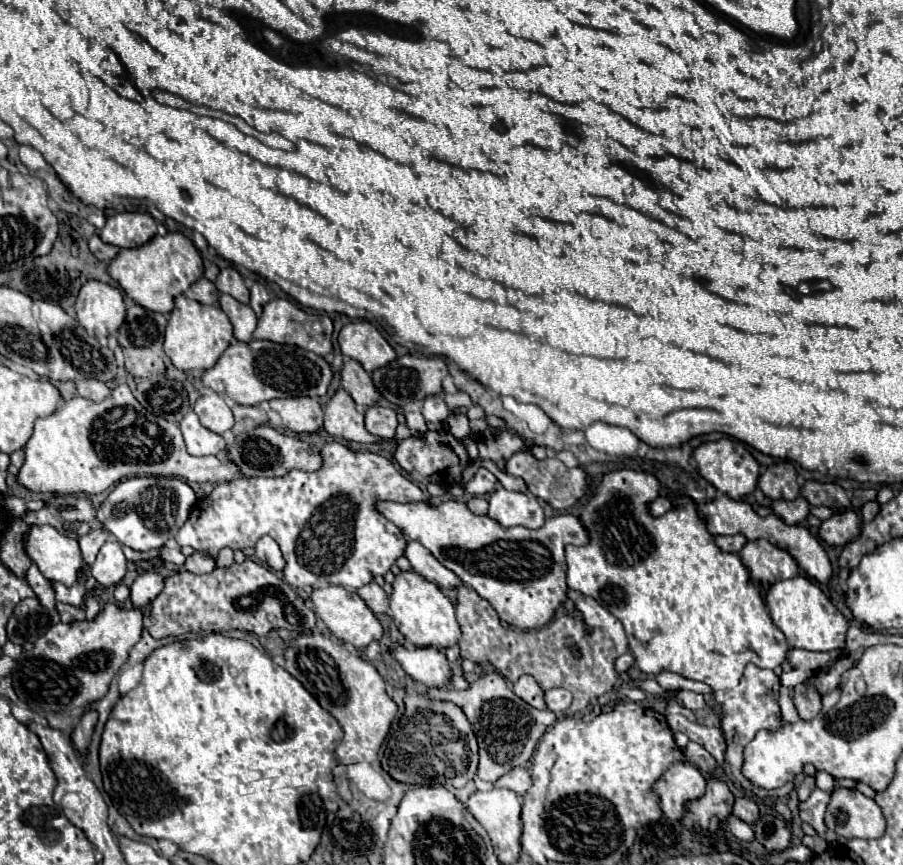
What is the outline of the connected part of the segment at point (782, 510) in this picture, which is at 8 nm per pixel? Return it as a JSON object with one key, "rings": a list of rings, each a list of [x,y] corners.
{"rings":[[[796,497],[796,499],[792,499],[792,501],[788,501],[788,499],[778,499],[778,501],[772,503],[772,509],[774,509],[774,513],[776,513],[784,523],[788,523],[788,525],[798,525],[798,523],[802,523],[802,521],[808,517],[808,513],[810,513],[810,503],[806,503],[806,499],[802,499],[802,497]]]}

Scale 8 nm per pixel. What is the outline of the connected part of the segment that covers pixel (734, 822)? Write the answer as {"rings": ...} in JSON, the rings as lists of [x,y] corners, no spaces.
{"rings":[[[734,815],[728,819],[728,827],[730,827],[730,831],[732,831],[738,839],[744,839],[744,841],[752,841],[752,839],[754,839],[754,831],[752,831],[752,827],[750,827],[748,823],[736,819]]]}

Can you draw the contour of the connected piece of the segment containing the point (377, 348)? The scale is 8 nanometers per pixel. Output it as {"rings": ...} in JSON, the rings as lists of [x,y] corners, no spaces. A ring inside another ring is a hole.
{"rings":[[[354,321],[344,325],[338,335],[338,343],[342,353],[360,361],[368,373],[396,359],[396,353],[386,337],[370,321]]]}

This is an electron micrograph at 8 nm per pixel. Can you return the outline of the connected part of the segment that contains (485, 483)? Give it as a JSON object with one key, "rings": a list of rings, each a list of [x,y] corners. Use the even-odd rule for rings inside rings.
{"rings":[[[480,467],[478,471],[476,471],[476,475],[474,475],[474,479],[470,479],[466,485],[464,485],[464,489],[468,491],[468,493],[472,493],[472,495],[490,495],[494,489],[496,489],[496,477],[490,473],[490,471],[486,471],[484,467]]]}

